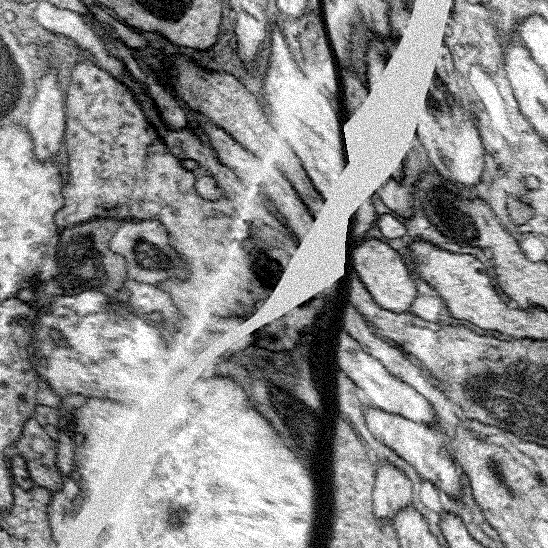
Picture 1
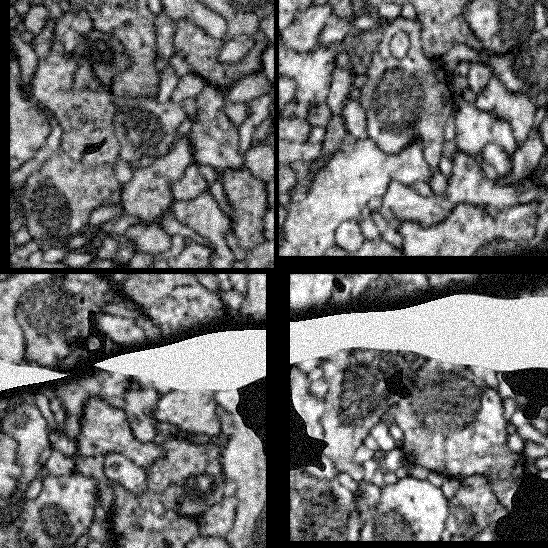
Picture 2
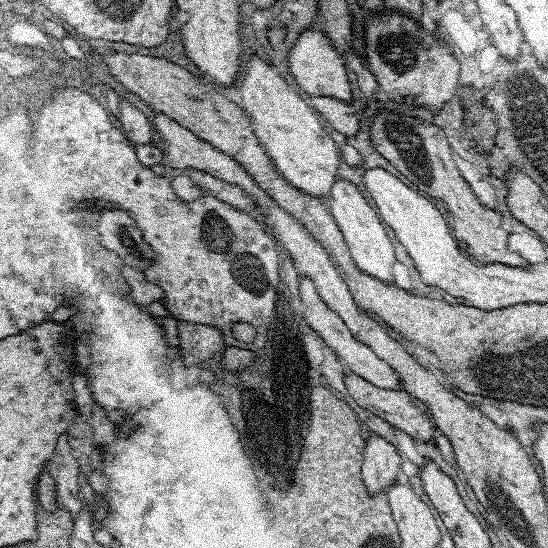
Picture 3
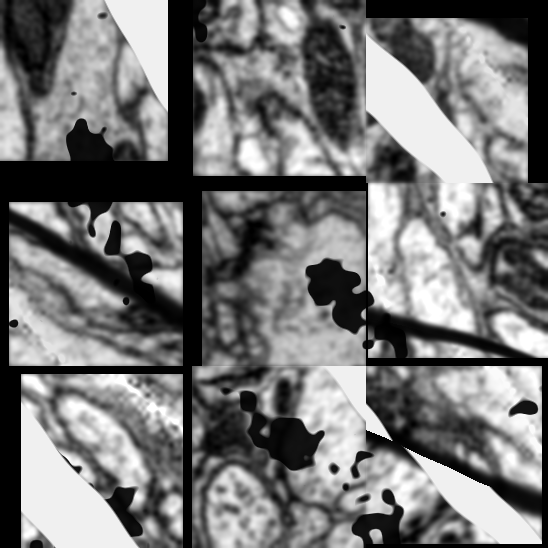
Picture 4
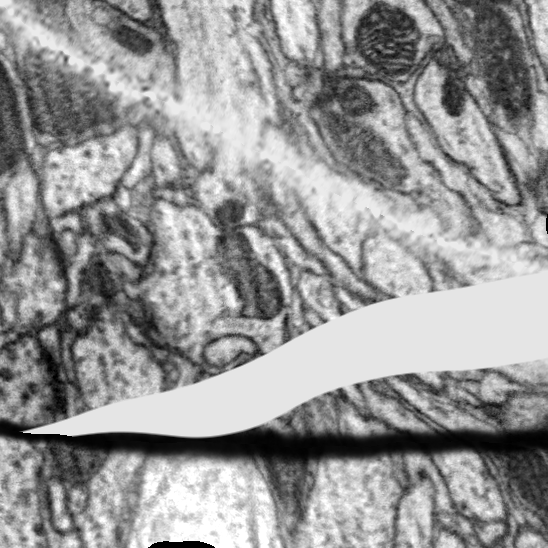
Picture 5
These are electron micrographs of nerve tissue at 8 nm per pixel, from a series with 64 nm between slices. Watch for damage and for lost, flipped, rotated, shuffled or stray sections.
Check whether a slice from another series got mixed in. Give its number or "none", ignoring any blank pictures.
2

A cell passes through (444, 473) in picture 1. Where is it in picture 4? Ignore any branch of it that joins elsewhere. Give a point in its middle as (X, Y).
(23, 355)

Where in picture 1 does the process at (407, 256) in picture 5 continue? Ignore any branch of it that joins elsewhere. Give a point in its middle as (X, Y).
(388, 279)

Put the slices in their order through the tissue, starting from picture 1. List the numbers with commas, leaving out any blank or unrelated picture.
1, 3, 4, 5

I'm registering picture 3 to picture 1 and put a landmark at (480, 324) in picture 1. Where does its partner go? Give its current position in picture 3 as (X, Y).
(450, 292)

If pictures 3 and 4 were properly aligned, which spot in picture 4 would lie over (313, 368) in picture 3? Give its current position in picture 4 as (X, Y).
(425, 176)

